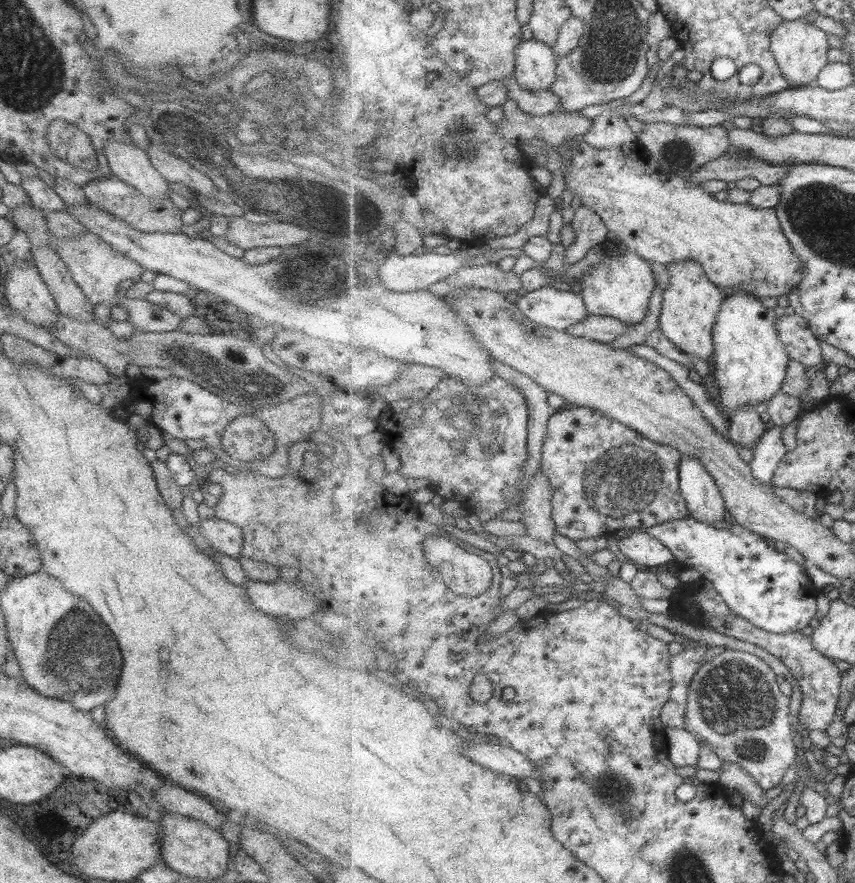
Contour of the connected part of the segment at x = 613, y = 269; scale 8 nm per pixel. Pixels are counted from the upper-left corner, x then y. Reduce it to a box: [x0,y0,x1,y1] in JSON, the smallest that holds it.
[579,241,657,324]

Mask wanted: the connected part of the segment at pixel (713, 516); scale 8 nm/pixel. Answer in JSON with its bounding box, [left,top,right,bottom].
[680,456,729,525]

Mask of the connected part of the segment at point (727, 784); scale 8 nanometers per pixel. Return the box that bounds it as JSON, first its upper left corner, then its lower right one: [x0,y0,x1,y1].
[719,760,771,808]

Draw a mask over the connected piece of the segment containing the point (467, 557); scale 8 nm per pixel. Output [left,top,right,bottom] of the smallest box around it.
[424,535,495,597]

